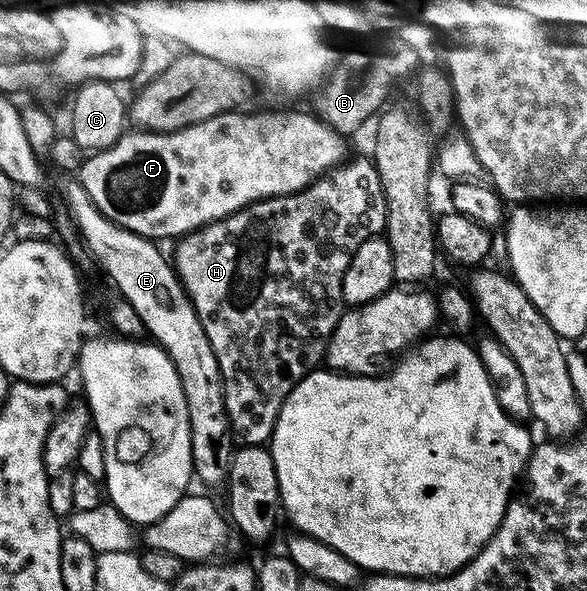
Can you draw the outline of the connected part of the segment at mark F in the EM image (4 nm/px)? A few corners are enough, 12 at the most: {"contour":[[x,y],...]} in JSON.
{"contour":[[306,112],[127,130],[76,179],[163,242],[347,159]]}

